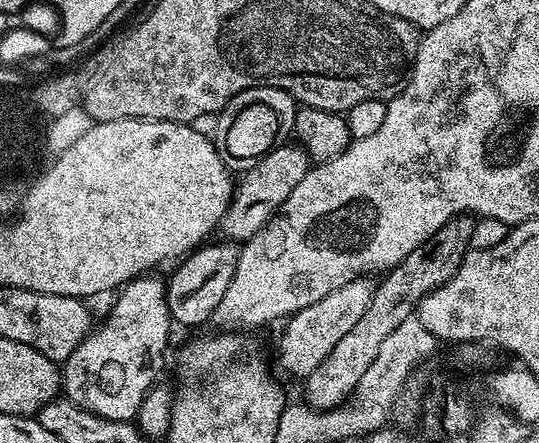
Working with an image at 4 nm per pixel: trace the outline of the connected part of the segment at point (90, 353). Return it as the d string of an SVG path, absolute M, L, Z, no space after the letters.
M147 273L138 276L137 279L131 279L129 283L125 284L125 286L117 292L116 298L118 298L118 300L111 305L110 312L106 315L106 320L104 320L99 327L97 324L97 326L91 330L90 334L84 337L84 341L80 341L80 345L76 345L76 349L72 349L72 353L66 358L65 363L61 364L62 385L60 391L71 403L75 403L76 406L82 407L85 411L91 411L94 415L99 415L112 421L130 421L137 416L147 391L159 382L158 374L162 371L162 354L166 351L166 342L170 339L170 327L172 328L170 310L166 304L166 284L161 278L158 280L156 276L157 274Z

